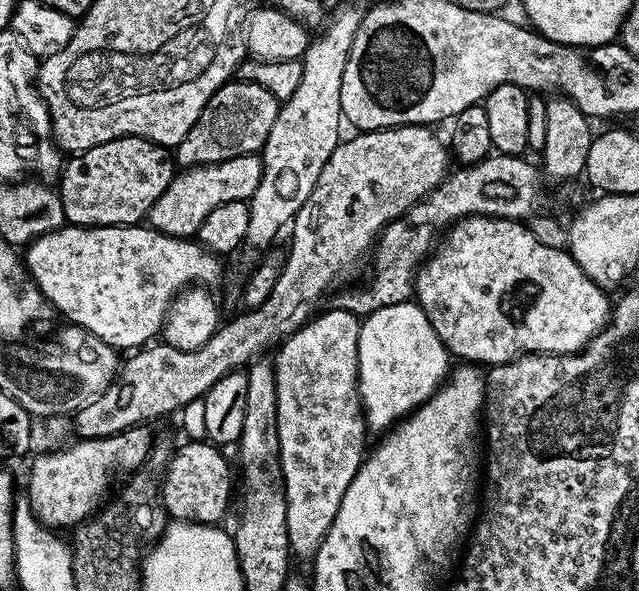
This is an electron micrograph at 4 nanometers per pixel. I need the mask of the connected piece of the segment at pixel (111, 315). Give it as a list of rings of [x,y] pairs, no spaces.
[[[63,225],[59,231],[44,233],[44,237],[33,239],[24,251],[24,262],[26,270],[36,281],[36,285],[42,290],[42,296],[47,303],[54,308],[55,312],[67,315],[69,322],[76,327],[82,327],[88,333],[100,337],[108,345],[116,349],[130,347],[129,349],[141,349],[151,342],[150,339],[159,334],[162,329],[162,322],[166,319],[166,314],[170,308],[170,303],[174,296],[180,291],[186,290],[191,285],[201,285],[207,289],[213,288],[213,283],[218,283],[222,279],[223,260],[212,251],[207,251],[201,243],[190,239],[177,239],[171,235],[166,235],[163,231],[157,231],[149,225],[127,225],[125,227],[75,227],[73,225]]]

